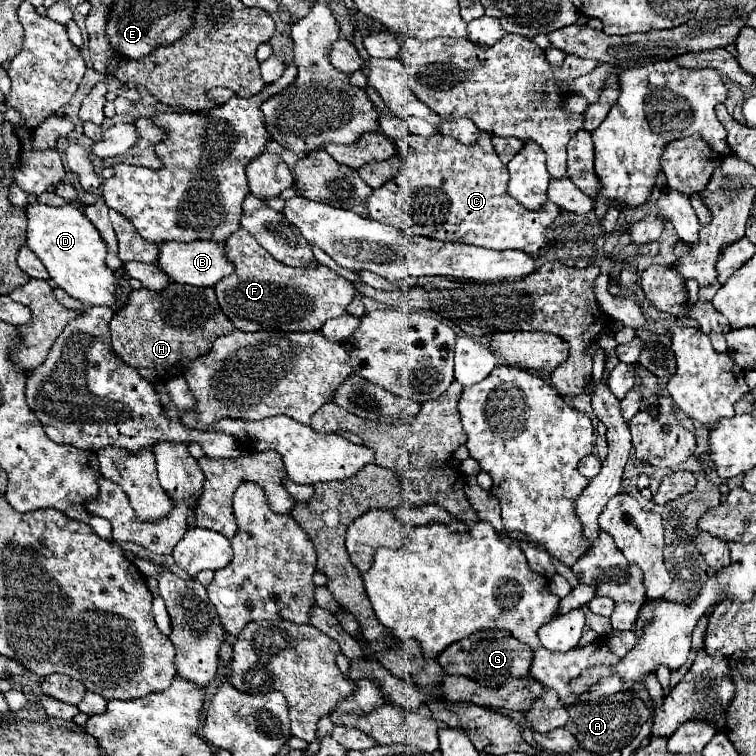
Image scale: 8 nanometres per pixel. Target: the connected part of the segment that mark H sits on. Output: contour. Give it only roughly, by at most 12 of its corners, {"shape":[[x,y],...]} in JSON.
{"shape":[[212,287],[130,291],[112,349],[144,379],[232,333]]}

